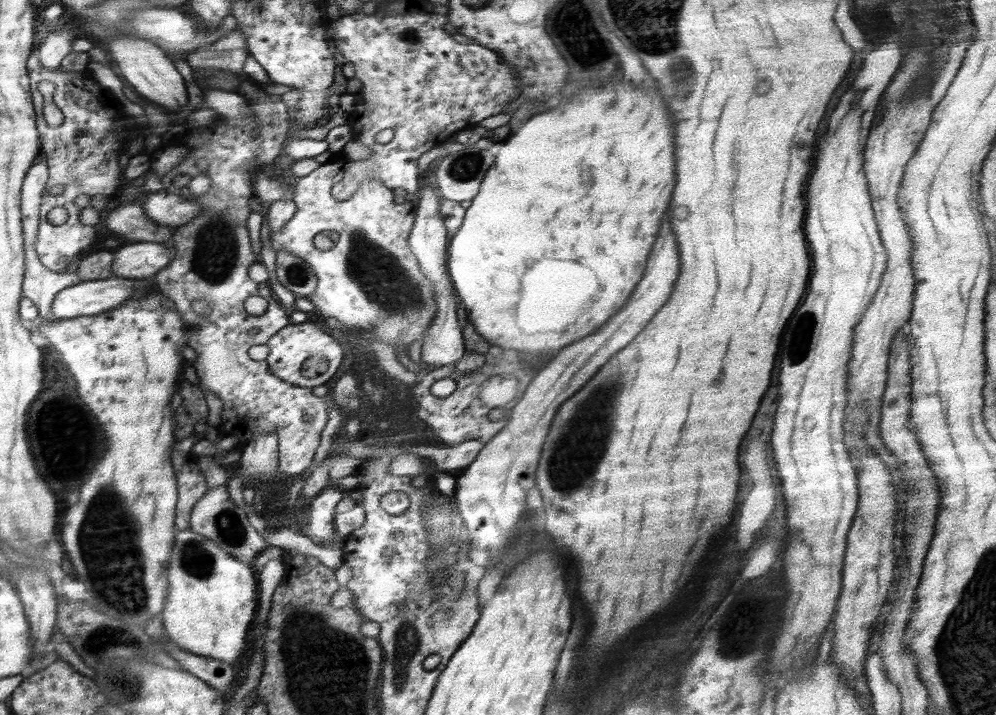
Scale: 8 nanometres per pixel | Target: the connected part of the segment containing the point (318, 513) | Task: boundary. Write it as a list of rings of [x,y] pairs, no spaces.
[[[326,488],[322,490],[310,504],[310,514],[308,516],[309,523],[305,528],[301,528],[300,531],[304,535],[322,537],[326,544],[322,542],[324,546],[332,549],[341,549],[340,546],[336,546],[332,539],[334,533],[336,533],[335,523],[335,509],[338,502],[342,500],[343,492],[337,490],[337,488]]]

